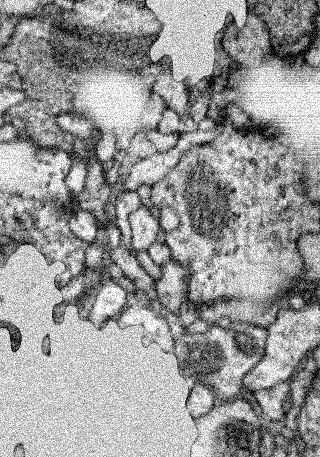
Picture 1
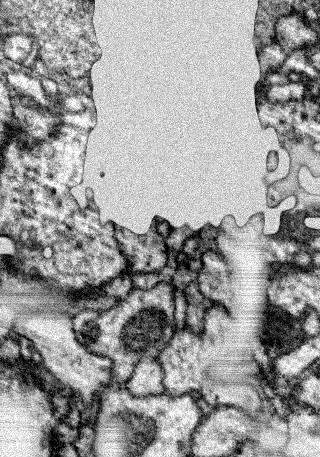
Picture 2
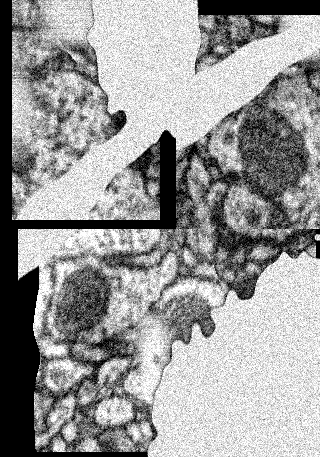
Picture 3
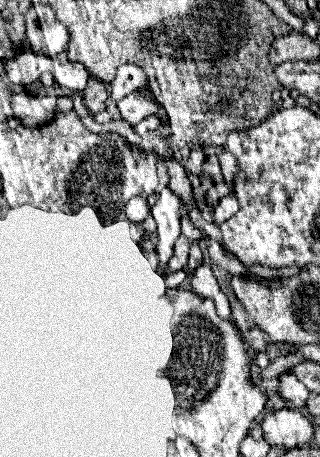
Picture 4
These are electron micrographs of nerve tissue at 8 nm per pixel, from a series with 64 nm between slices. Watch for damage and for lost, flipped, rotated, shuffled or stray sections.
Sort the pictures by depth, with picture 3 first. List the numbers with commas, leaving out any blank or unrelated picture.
3, 4, 1, 2

